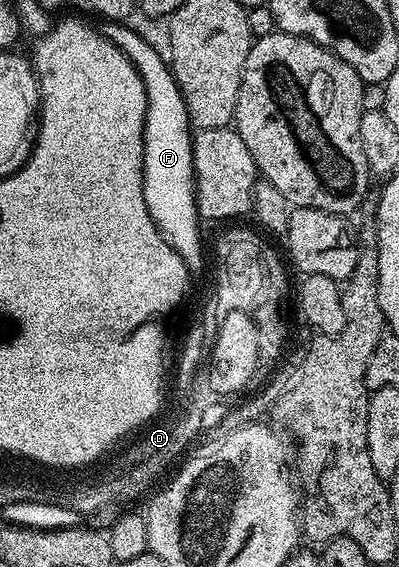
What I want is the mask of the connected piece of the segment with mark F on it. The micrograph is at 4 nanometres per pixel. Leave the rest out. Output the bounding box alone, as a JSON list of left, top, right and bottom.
[101,20,208,276]

